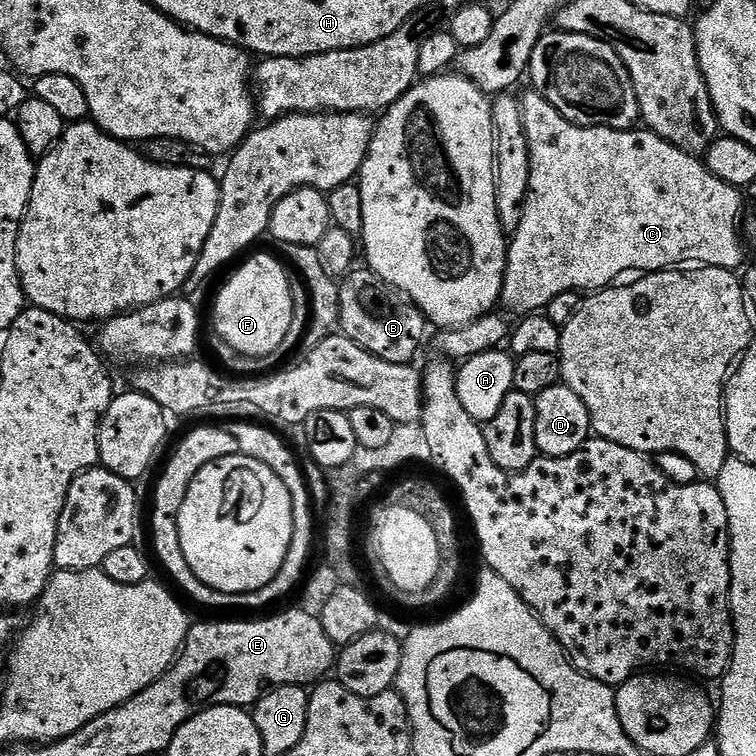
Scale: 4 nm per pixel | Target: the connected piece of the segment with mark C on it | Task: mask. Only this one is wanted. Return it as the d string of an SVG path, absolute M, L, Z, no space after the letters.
M528 90L523 97L519 97L520 113L524 123L526 142L530 150L530 182L528 183L528 197L524 199L524 213L520 219L518 230L511 233L508 245L508 265L504 271L504 289L500 295L503 307L519 314L536 314L547 309L548 303L558 294L578 292L591 294L603 290L613 282L619 281L623 272L647 274L675 269L677 266L707 266L709 268L739 269L744 260L745 245L742 243L742 211L740 212L741 189L730 186L704 166L703 159L697 158L691 152L683 152L678 146L658 138L658 134L647 130L614 130L613 128L584 128L581 124L572 124L546 98L542 98L535 90Z

